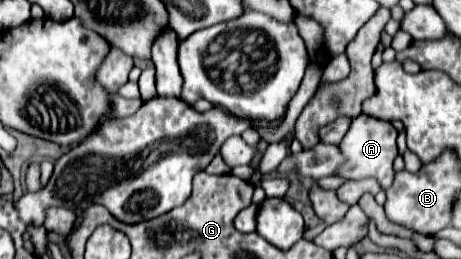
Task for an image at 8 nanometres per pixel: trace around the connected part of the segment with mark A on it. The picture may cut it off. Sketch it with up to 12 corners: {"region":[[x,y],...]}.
{"region":[[365,114],[341,140],[349,180],[391,186],[397,130]]}

